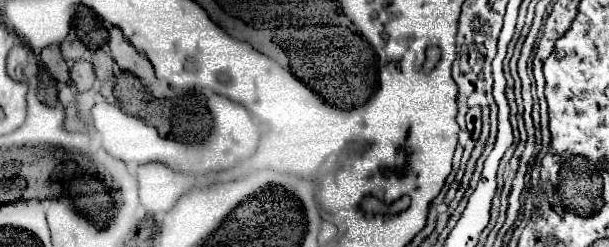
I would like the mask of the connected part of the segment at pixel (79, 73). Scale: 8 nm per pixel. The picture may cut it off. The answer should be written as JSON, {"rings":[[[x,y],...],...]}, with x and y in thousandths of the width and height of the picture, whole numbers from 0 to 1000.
{"rings":[[[123,247],[117,271],[117,336],[126,368],[143,368],[156,344],[156,279],[146,247]]]}

